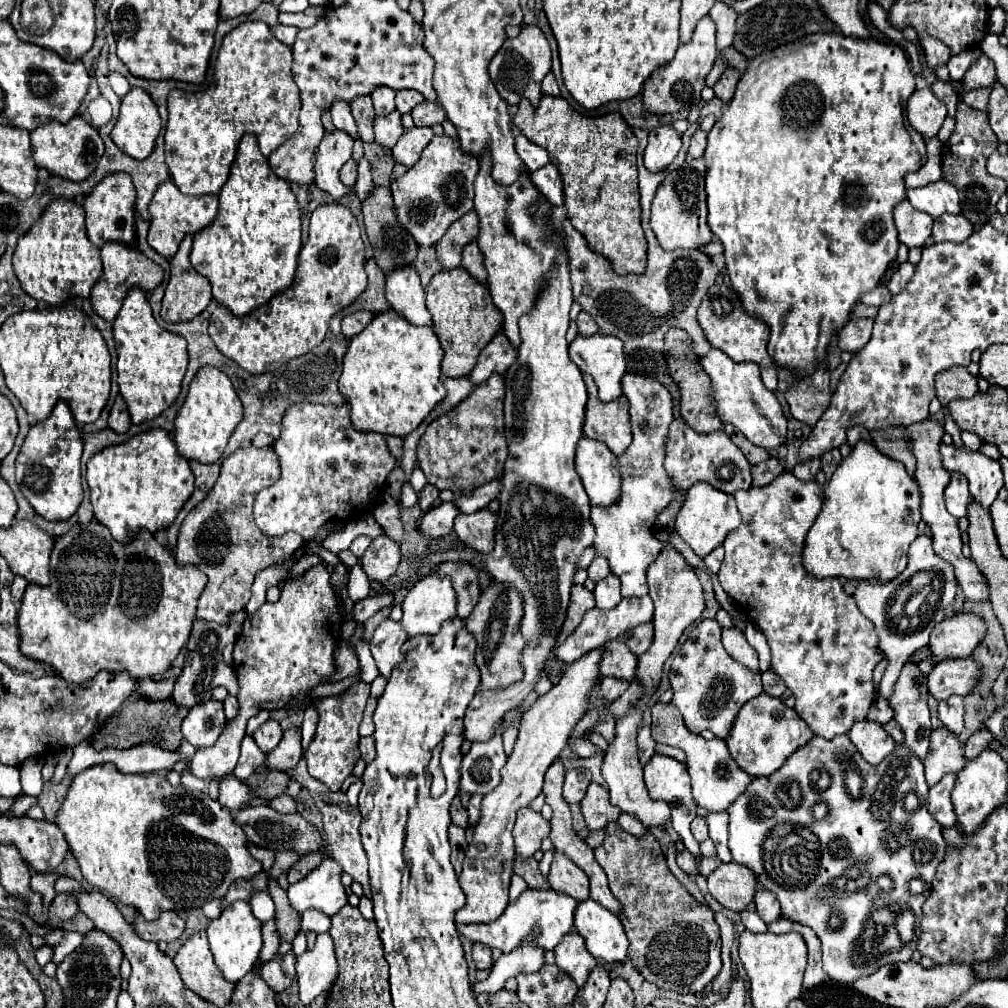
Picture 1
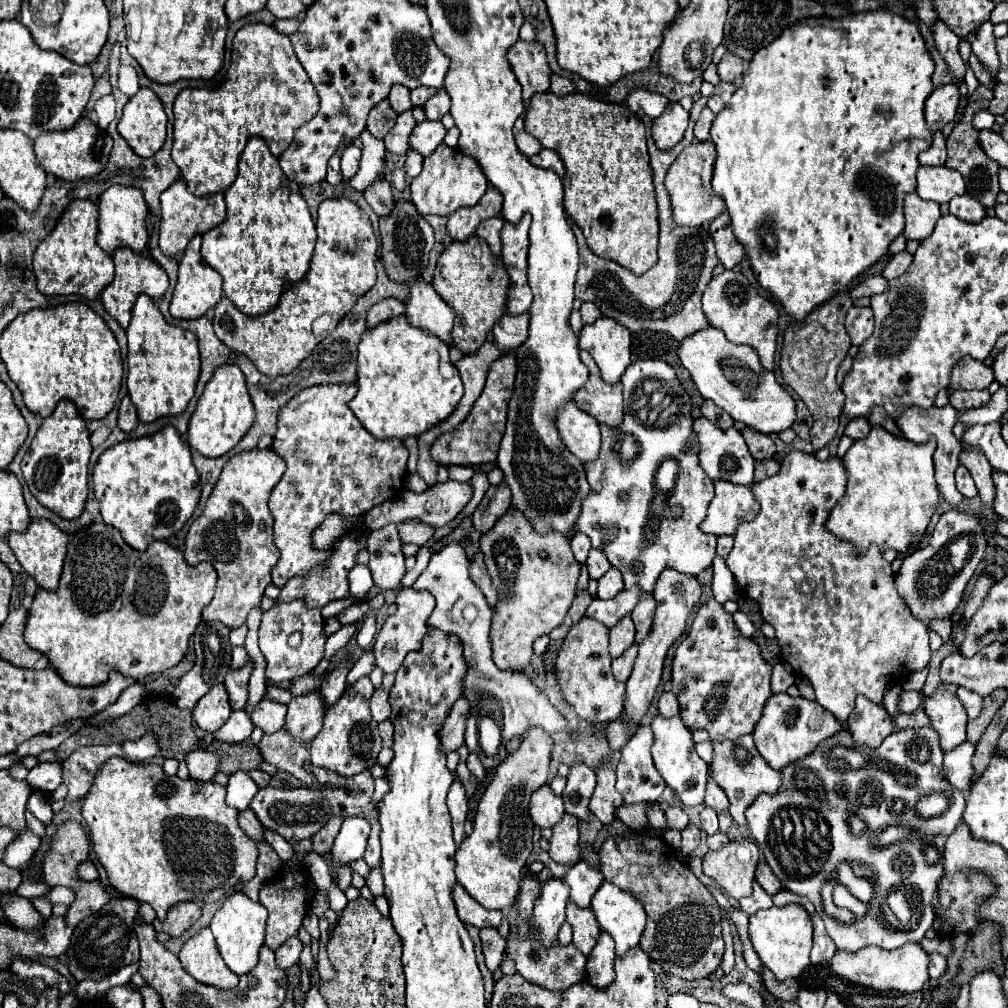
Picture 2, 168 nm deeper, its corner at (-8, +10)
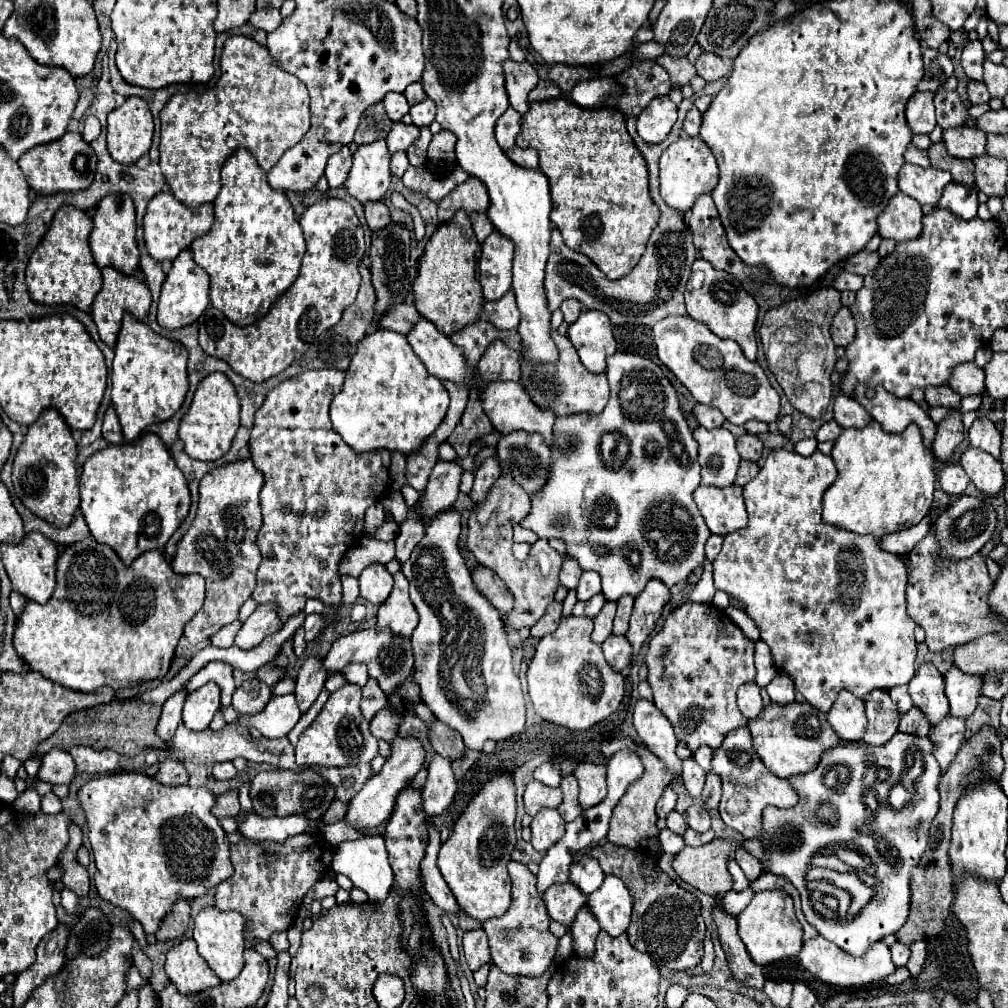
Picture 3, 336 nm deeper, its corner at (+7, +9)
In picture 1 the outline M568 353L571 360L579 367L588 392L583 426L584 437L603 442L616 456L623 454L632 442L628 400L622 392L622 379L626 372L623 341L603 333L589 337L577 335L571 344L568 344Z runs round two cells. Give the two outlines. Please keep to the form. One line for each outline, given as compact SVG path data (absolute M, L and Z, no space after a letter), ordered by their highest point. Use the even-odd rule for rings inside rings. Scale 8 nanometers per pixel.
M603 333L589 337L577 335L571 344L568 344L568 353L582 375L587 374L593 377L601 402L612 402L623 395L622 379L626 372L623 341Z
M583 375L588 402L584 419L584 437L603 442L611 453L619 456L627 451L632 442L631 416L628 413L627 397L612 402L601 402L593 377Z

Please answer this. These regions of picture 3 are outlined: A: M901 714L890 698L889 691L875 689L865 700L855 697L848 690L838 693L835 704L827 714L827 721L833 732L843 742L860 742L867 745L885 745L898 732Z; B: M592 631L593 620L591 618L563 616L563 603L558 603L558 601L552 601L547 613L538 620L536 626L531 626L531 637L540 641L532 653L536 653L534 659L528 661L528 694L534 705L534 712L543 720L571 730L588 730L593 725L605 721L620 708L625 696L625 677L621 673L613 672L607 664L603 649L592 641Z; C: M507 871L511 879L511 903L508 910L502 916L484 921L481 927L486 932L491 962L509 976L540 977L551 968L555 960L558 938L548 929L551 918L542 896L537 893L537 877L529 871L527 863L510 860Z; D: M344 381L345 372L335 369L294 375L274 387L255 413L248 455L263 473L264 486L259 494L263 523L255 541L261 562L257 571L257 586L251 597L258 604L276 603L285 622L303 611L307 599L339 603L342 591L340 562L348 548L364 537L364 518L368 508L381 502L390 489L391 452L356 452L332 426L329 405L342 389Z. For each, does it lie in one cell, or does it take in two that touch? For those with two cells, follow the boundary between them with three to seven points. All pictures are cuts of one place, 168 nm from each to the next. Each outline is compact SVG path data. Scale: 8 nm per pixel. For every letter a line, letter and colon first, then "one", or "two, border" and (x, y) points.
A: two, border (865, 700), (864, 707), (866, 709), (867, 723), (865, 731), (859, 739), (860, 741)
B: two, border (563, 616), (552, 632), (545, 634), (539, 639)
C: one
D: one

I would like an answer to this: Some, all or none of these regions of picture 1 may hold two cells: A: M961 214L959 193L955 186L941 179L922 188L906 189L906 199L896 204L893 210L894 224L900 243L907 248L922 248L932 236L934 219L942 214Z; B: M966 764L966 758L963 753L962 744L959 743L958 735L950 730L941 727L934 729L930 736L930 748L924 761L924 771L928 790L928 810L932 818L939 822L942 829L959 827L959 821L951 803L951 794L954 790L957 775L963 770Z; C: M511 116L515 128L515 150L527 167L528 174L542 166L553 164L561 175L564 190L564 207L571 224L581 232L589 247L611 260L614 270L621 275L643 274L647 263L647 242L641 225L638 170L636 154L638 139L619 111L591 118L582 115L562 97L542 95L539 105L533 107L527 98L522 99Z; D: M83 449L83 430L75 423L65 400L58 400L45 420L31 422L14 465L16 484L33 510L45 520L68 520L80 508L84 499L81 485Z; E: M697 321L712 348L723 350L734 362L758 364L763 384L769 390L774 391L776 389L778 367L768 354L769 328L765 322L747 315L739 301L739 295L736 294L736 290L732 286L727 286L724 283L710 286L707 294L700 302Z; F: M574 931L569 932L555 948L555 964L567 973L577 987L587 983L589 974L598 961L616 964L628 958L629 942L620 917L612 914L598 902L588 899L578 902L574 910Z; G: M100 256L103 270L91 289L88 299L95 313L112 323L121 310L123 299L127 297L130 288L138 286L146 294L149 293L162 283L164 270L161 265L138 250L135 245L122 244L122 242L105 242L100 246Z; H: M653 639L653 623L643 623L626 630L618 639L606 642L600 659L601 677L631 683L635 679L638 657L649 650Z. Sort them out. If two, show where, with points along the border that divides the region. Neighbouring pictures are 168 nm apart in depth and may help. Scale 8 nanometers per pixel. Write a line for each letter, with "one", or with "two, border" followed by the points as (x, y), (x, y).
A: two, border (907, 198), (912, 205), (921, 211), (925, 211), (933, 219)
B: two, border (956, 776), (953, 773), (946, 773), (930, 788)
C: two, border (515, 130), (520, 130), (533, 142), (540, 145), (548, 154), (550, 163)
D: one
E: one
F: two, border (574, 930), (583, 940), (586, 948), (598, 960)
G: one
H: two, border (619, 637), (630, 651), (638, 656)

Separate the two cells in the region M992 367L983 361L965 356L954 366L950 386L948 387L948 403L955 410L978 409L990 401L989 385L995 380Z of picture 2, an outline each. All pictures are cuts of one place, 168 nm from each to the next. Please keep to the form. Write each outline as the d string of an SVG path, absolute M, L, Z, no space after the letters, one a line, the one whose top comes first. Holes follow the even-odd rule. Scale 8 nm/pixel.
M965 356L957 361L954 366L949 390L983 390L988 389L995 380L992 367L983 361L974 360L971 356Z
M949 390L948 403L955 410L974 410L978 409L990 401L992 394L989 390Z

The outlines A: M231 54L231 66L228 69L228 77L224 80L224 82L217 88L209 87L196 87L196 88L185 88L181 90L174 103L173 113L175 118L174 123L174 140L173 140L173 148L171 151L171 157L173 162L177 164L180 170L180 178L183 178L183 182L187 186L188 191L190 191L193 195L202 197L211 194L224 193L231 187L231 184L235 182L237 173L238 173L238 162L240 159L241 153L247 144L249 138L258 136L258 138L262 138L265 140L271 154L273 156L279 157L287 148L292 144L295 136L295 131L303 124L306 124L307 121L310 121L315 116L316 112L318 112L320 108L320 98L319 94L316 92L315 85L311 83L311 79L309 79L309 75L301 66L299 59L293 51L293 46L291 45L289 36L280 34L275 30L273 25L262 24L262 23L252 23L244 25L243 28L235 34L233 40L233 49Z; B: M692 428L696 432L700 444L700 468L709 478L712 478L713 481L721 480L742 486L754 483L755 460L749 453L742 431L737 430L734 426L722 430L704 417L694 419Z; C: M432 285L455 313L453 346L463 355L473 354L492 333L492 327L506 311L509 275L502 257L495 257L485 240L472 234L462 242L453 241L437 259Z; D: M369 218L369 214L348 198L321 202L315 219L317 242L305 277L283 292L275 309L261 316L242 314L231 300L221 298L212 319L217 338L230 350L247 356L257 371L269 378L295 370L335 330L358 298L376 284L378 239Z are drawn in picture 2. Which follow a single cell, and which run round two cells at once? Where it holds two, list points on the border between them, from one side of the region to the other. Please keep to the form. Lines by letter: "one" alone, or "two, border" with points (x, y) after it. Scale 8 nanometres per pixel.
A: one
B: one
C: one
D: one

